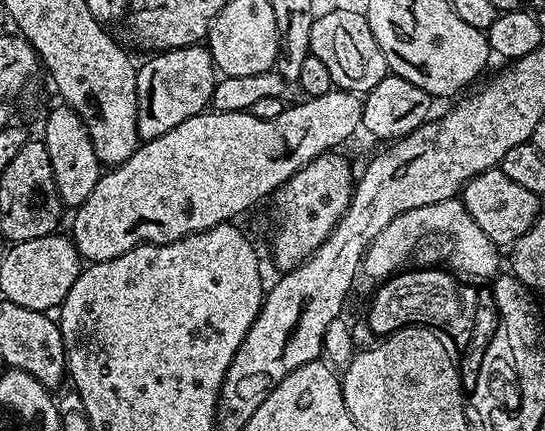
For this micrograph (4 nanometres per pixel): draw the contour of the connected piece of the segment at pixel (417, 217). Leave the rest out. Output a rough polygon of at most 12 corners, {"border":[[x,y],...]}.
{"border":[[457,197],[391,219],[367,247],[364,276],[392,277],[436,233],[448,264],[485,283],[503,265]]}

